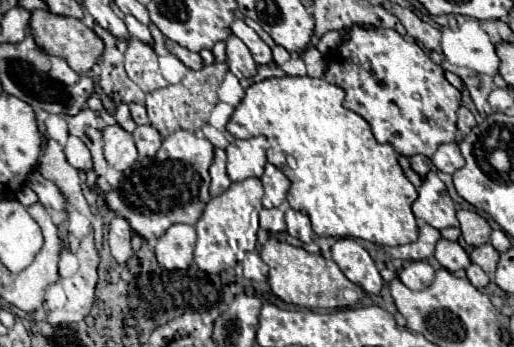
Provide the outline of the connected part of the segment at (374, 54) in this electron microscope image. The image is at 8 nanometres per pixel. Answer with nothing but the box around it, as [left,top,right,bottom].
[325,26,461,158]

